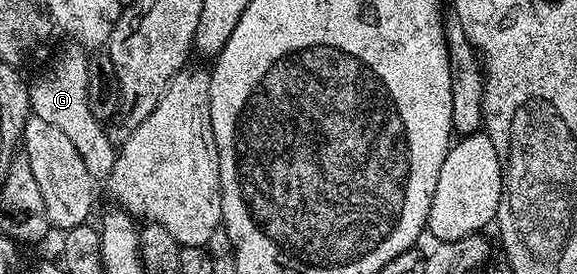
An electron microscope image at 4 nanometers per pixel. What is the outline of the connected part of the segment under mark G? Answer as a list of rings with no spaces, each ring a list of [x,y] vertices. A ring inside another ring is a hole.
[[[75,41],[58,53],[49,69],[42,75],[41,81],[30,86],[30,103],[34,118],[55,125],[61,133],[71,140],[71,145],[79,152],[83,165],[94,182],[108,180],[114,169],[116,146],[112,145],[106,131],[93,113],[89,98],[91,80],[89,80],[89,63],[86,50]]]

